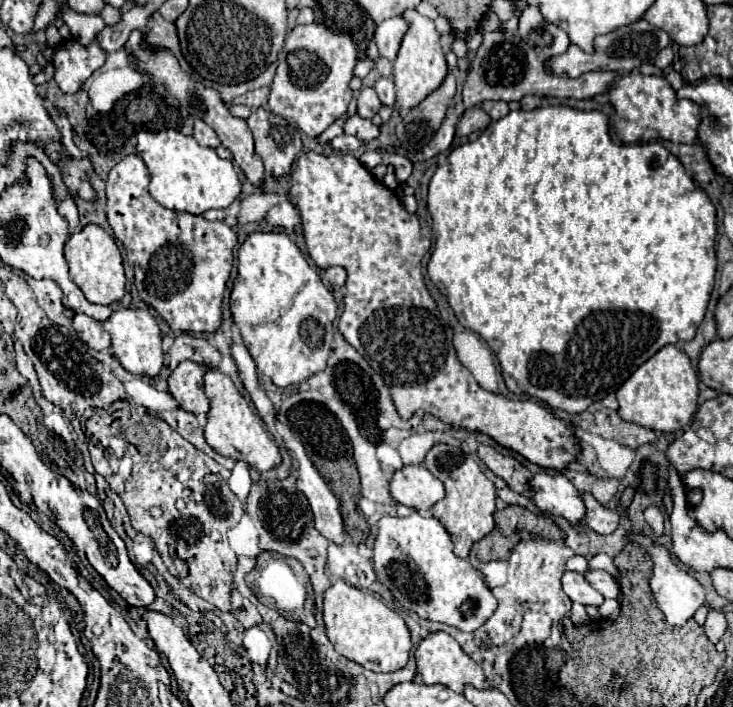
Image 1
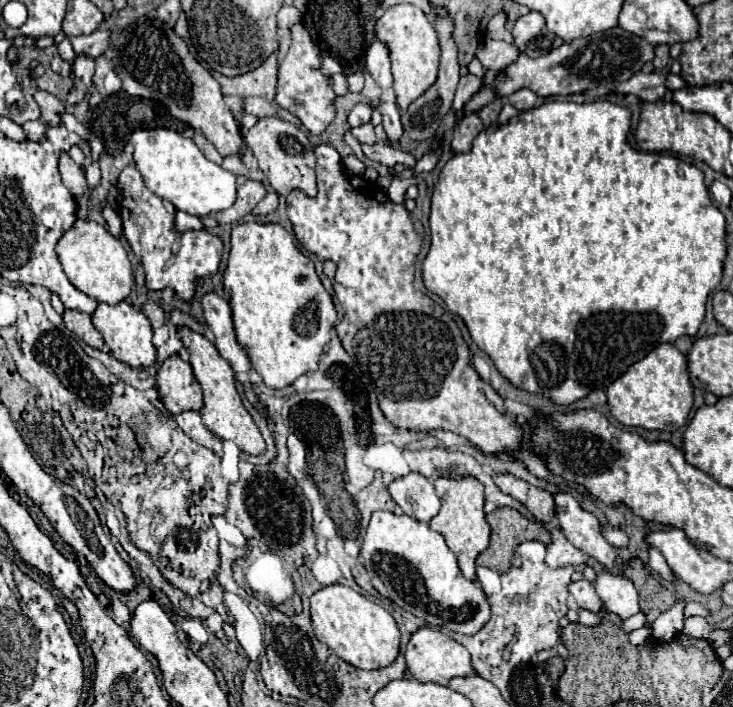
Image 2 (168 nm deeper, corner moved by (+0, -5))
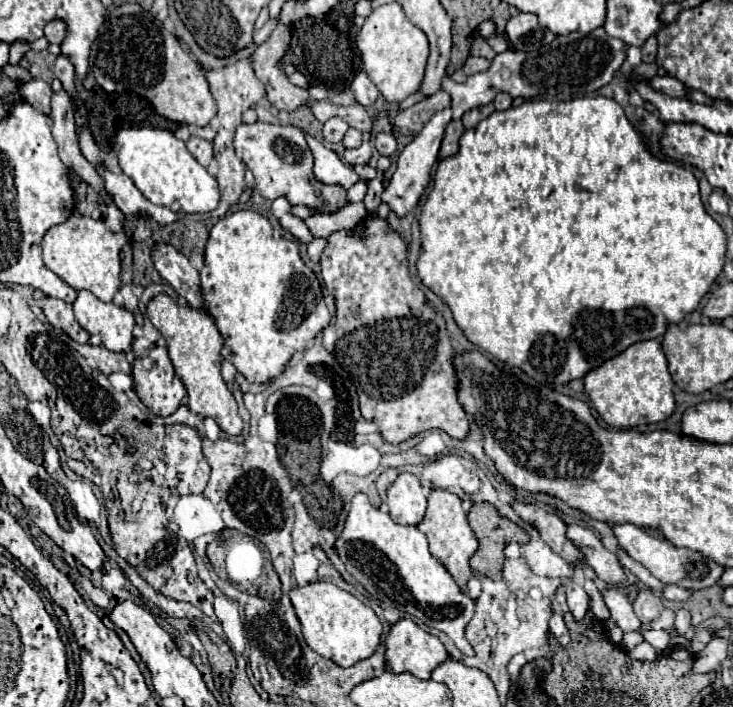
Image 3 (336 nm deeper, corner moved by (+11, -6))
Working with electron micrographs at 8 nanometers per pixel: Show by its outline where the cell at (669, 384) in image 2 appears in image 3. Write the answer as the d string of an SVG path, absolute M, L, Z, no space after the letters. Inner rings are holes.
M657 339L641 341L605 361L585 375L585 393L589 395L599 417L611 427L637 427L661 423L675 411L673 379L667 371L667 359Z

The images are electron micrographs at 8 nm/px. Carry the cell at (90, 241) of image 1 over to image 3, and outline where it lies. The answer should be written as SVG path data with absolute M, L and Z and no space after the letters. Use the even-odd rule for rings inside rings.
M77 211L71 217L51 227L43 237L43 261L45 265L59 275L65 283L69 283L75 291L91 291L101 301L111 301L113 295L121 287L121 263L119 251L130 240L137 226L137 217L126 215L123 231L113 233L105 227L103 219L91 219Z

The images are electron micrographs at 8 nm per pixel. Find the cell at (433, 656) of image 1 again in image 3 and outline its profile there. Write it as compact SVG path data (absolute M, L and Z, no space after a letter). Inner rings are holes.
M411 619L395 623L387 635L387 665L393 673L411 673L417 679L431 679L435 667L449 659L443 643L423 631Z

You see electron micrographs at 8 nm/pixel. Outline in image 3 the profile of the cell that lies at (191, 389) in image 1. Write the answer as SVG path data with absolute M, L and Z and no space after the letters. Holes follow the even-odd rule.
M155 345L147 357L135 359L133 383L143 405L161 417L175 413L187 395L185 385L175 375L167 349L159 345Z

